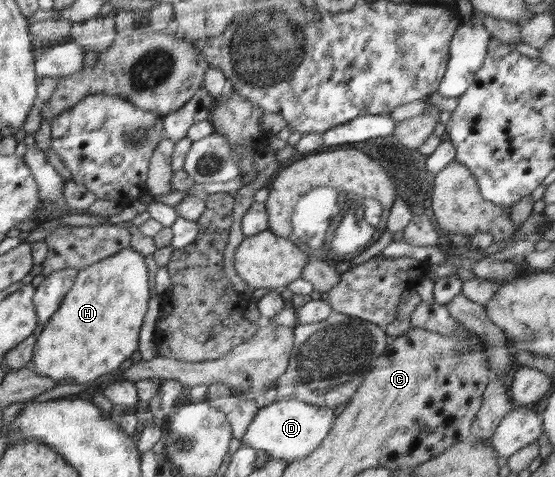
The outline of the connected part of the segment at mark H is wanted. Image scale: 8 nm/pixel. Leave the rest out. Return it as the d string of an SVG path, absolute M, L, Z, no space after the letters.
M131 247L99 260L90 267L79 269L73 287L65 294L59 309L43 326L36 339L30 368L38 376L55 380L57 385L92 384L98 376L116 370L138 348L138 334L144 324L142 320L148 310L148 300L148 268L142 253Z

